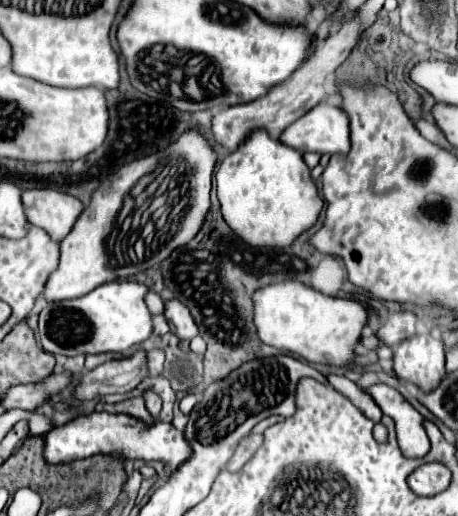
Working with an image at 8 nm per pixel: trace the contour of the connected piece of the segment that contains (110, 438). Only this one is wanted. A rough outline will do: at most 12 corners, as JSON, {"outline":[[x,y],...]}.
{"outline":[[92,412],[44,436],[44,460],[190,456],[172,424]]}

